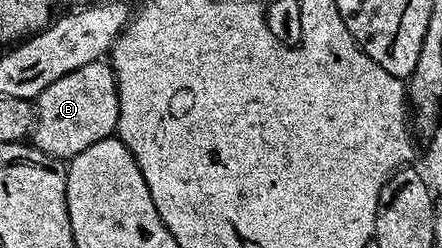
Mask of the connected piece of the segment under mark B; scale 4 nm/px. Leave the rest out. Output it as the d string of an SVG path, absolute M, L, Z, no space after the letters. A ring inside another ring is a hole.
M109 61L84 64L84 68L76 68L76 72L68 72L68 76L60 76L53 84L48 84L44 92L34 102L34 129L32 145L40 152L59 160L75 158L80 152L87 150L92 144L111 137L118 128L118 81Z

